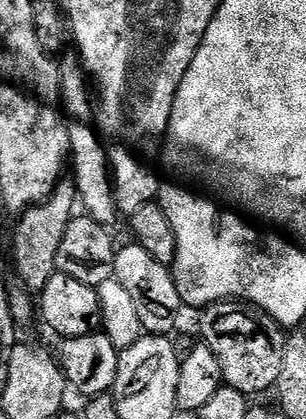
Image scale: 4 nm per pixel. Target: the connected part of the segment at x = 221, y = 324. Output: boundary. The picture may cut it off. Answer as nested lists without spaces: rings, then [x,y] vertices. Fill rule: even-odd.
[[[242,302],[211,304],[202,309],[200,316],[203,316],[199,320],[202,343],[217,354],[224,385],[248,398],[270,393],[281,375],[281,358],[285,358],[287,345],[287,336],[280,324],[254,304]]]

